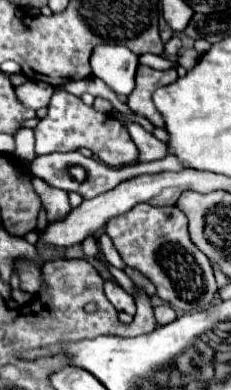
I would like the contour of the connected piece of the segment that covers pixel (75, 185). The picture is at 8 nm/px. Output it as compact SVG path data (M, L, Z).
M54 152L54 154L46 154L46 156L36 156L32 162L30 162L30 172L32 176L44 180L46 184L54 186L54 188L60 188L60 190L66 190L66 192L78 192L82 198L94 198L102 192L108 192L112 188L116 188L120 182L124 180L130 180L134 176L142 176L142 174L154 174L154 172L164 172L164 170L184 170L184 166L172 158L172 156L164 156L160 160L154 160L154 162L146 162L146 164L130 164L130 166L122 166L122 168L112 168L112 166L106 166L102 164L100 160L96 158L86 158L82 156L80 152Z

